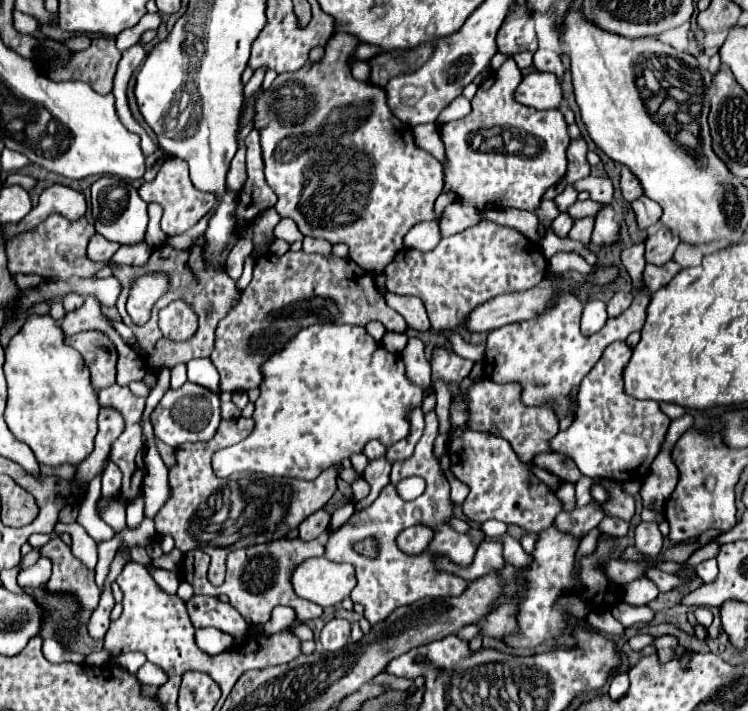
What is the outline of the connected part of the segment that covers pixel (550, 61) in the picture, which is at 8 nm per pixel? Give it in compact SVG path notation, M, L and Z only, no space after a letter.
M537 49L537 51L535 51L535 55L533 55L533 65L535 65L535 69L539 69L539 71L551 71L551 73L555 73L557 77L561 77L563 71L565 71L565 65L563 65L559 53L547 51L547 49Z

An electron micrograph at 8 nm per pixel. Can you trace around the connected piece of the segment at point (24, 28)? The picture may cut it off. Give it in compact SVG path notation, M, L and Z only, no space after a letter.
M15 13L15 17L17 17L17 31L19 31L19 33L39 37L39 35L37 35L39 25L37 25L37 21L35 21L33 17L29 17L29 15L25 15L25 13Z

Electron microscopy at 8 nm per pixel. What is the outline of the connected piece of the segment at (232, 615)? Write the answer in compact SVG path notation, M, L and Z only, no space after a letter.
M195 595L191 601L187 601L187 611L195 629L215 627L235 639L243 639L249 631L245 619L229 603L221 603L217 597Z

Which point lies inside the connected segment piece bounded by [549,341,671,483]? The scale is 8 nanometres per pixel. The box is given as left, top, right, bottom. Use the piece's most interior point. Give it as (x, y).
(615, 437)

